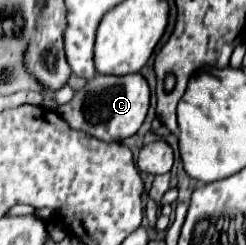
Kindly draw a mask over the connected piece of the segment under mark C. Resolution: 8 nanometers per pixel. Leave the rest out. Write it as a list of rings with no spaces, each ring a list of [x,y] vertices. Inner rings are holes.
[[[98,74],[92,80],[88,80],[84,94],[76,92],[76,96],[60,108],[60,114],[70,122],[72,128],[80,128],[104,142],[120,142],[138,132],[146,118],[148,106],[150,106],[150,86],[142,74],[128,76]]]

